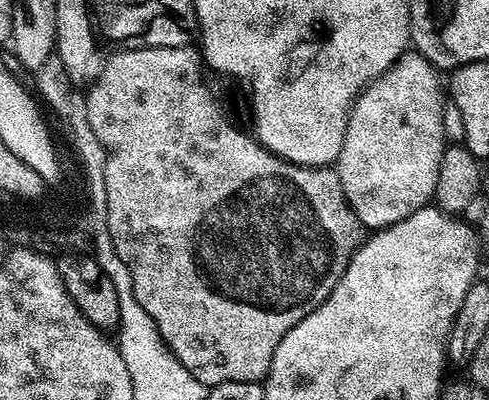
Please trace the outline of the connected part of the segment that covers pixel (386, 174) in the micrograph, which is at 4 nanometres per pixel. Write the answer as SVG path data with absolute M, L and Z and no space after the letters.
M406 52L389 71L380 74L357 97L353 111L349 114L343 148L337 157L335 169L337 182L343 188L355 216L359 216L362 226L394 226L399 220L434 201L433 193L439 184L439 164L447 145L443 128L443 108L447 94L440 76L438 67L428 62L422 54Z

